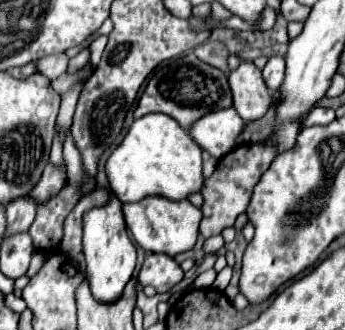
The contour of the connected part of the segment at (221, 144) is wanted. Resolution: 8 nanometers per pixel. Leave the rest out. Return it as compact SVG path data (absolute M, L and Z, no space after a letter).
M230 107L224 111L208 113L198 119L192 125L190 135L214 159L222 159L238 145L238 137L244 131L244 125L246 123L240 119L240 115L236 115L236 109Z

